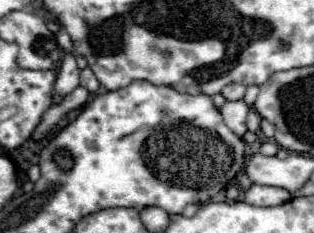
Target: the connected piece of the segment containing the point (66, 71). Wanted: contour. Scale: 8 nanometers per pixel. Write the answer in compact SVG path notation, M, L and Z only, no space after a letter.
M67 53L63 57L61 69L59 69L55 93L59 93L61 97L67 97L77 85L79 85L79 69L77 69L77 63L75 63L75 53Z

